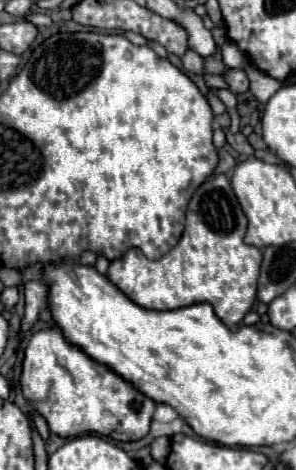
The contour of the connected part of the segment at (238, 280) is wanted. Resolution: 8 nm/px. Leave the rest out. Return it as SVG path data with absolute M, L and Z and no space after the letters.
M214 175L194 193L186 211L186 229L174 249L152 261L140 249L130 247L122 257L110 263L108 277L140 307L162 311L210 303L226 325L238 325L254 305L262 263L260 249L244 243L246 225L246 215L230 181L224 175Z

